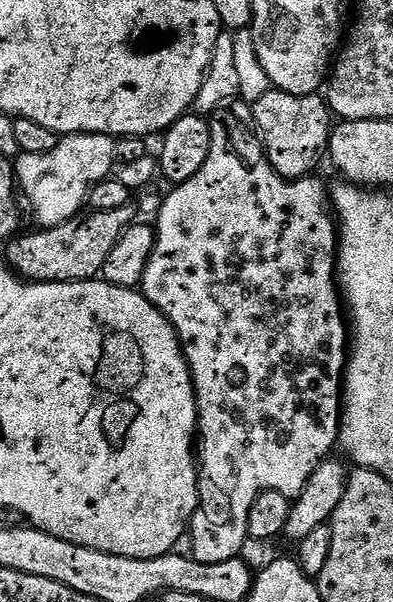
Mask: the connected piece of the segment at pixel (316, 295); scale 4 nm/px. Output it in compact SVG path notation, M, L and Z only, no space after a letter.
M221 122L212 123L211 156L207 164L191 176L191 180L176 183L165 198L155 221L155 241L139 289L146 300L160 310L177 332L181 350L189 363L193 388L197 391L197 428L199 431L199 481L197 483L197 510L189 521L187 543L192 557L199 562L222 562L238 557L249 537L249 513L260 494L277 490L289 499L296 499L307 484L311 472L330 457L329 449L339 442L341 412L343 409L343 379L347 361L347 318L343 313L343 298L335 277L339 226L331 213L331 196L327 186L317 176L288 182L271 168L265 151L229 150L229 130Z

